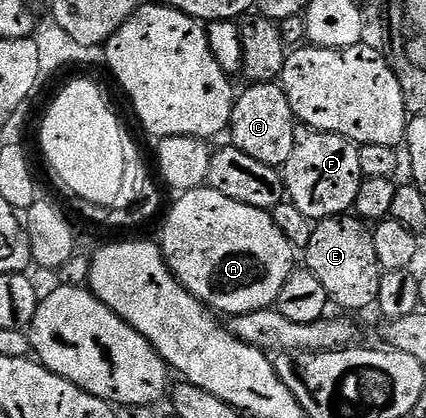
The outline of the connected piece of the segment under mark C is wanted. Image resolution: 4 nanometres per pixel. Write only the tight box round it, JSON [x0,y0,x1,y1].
[232,83,298,169]

